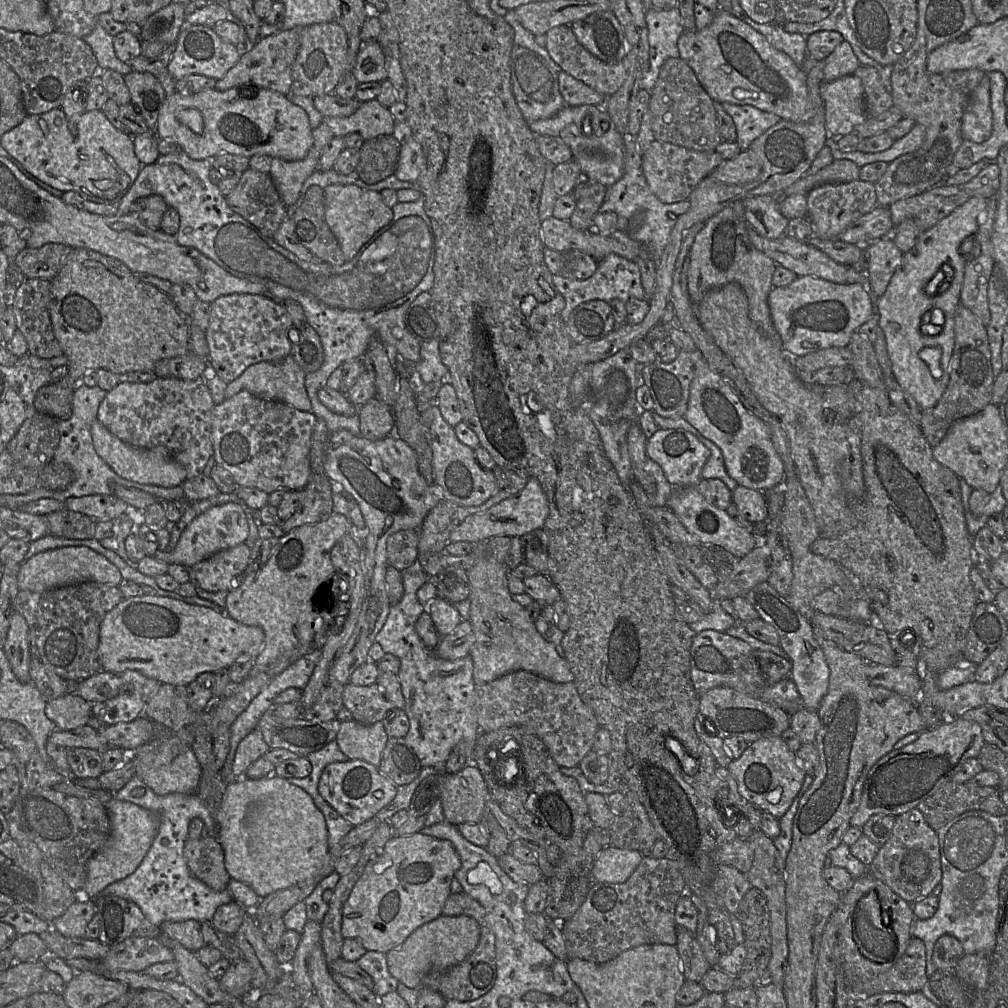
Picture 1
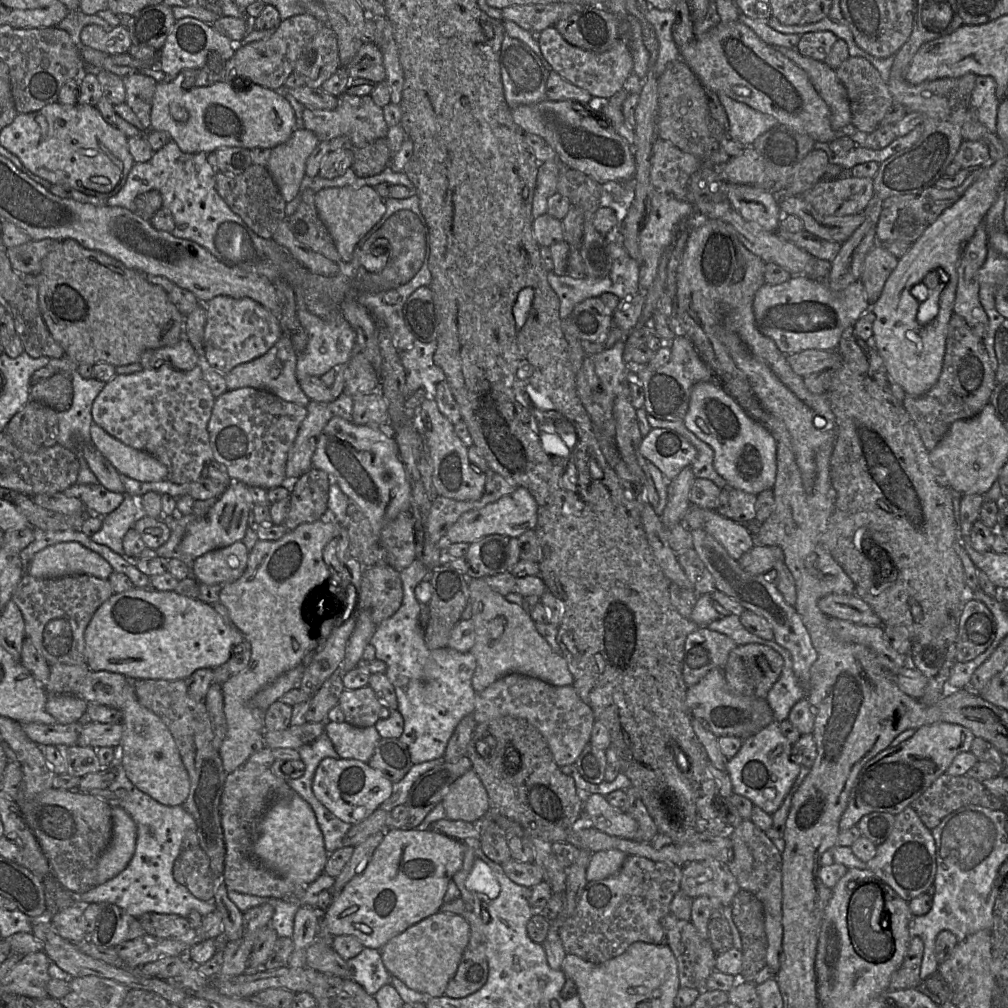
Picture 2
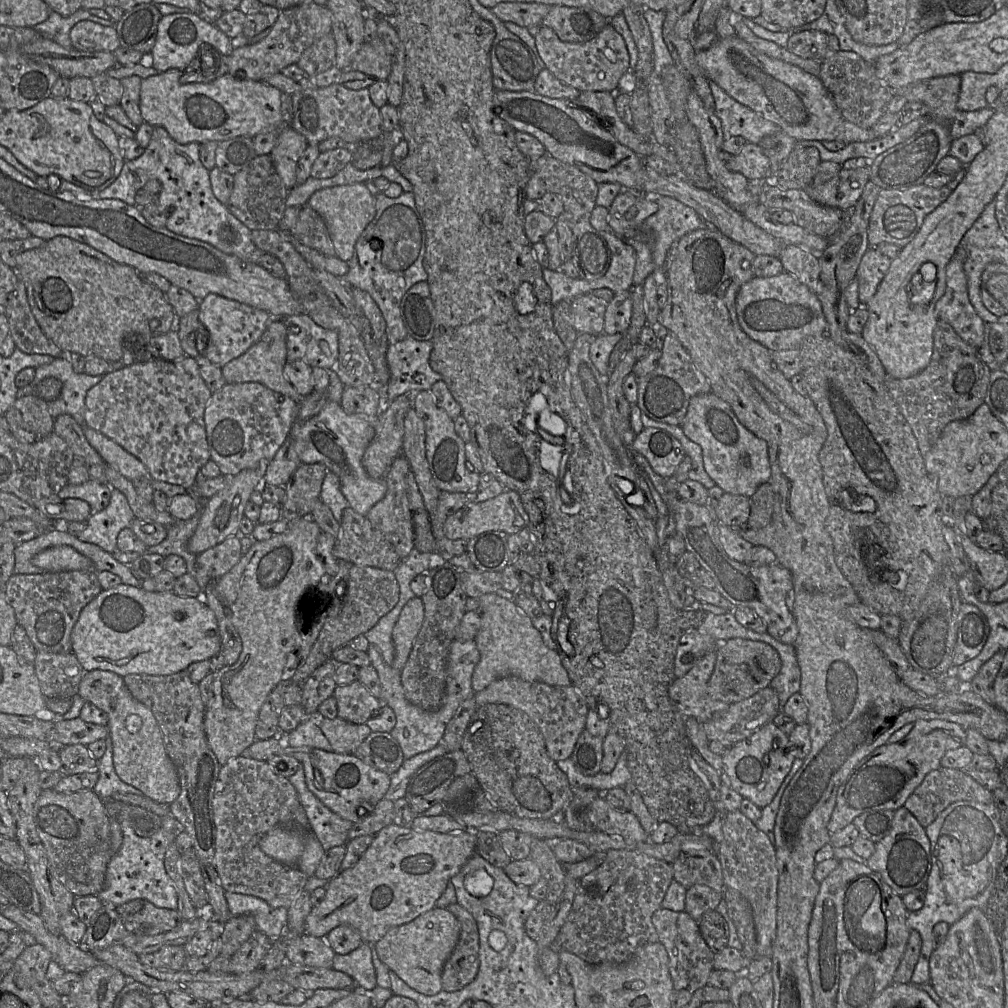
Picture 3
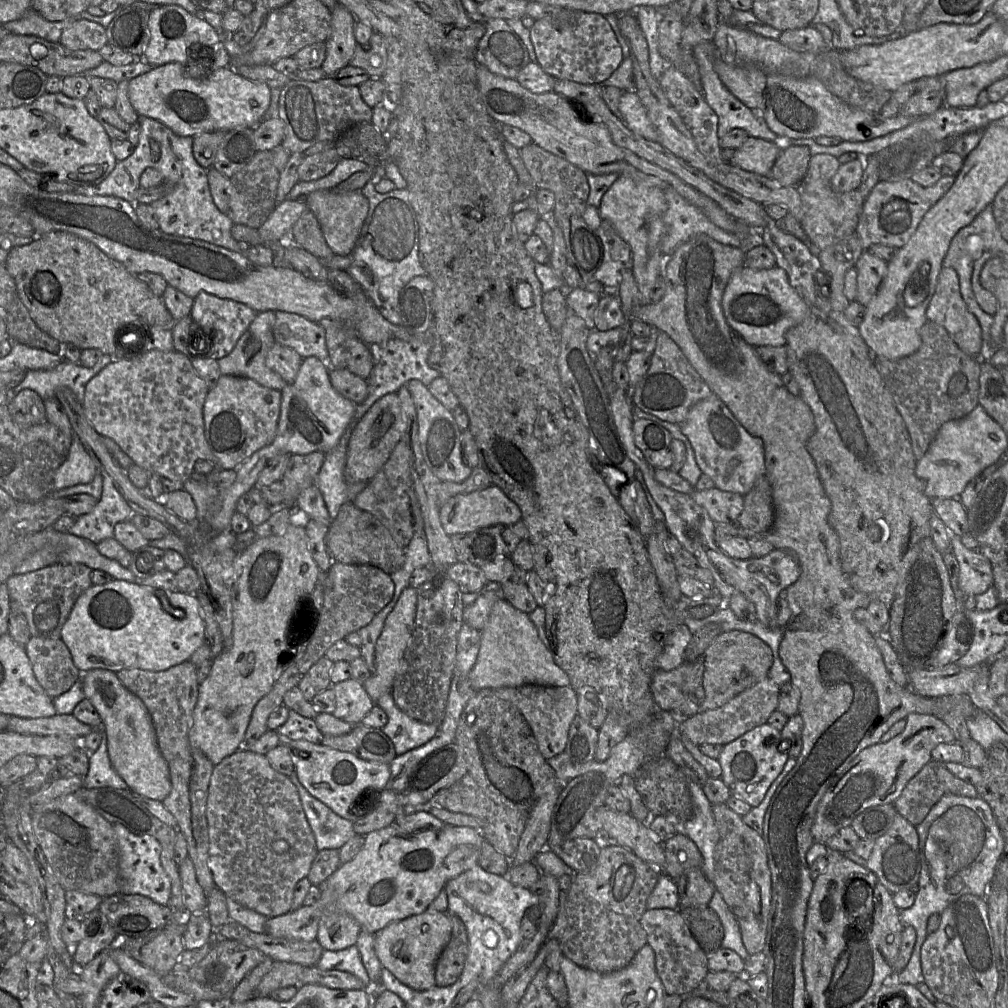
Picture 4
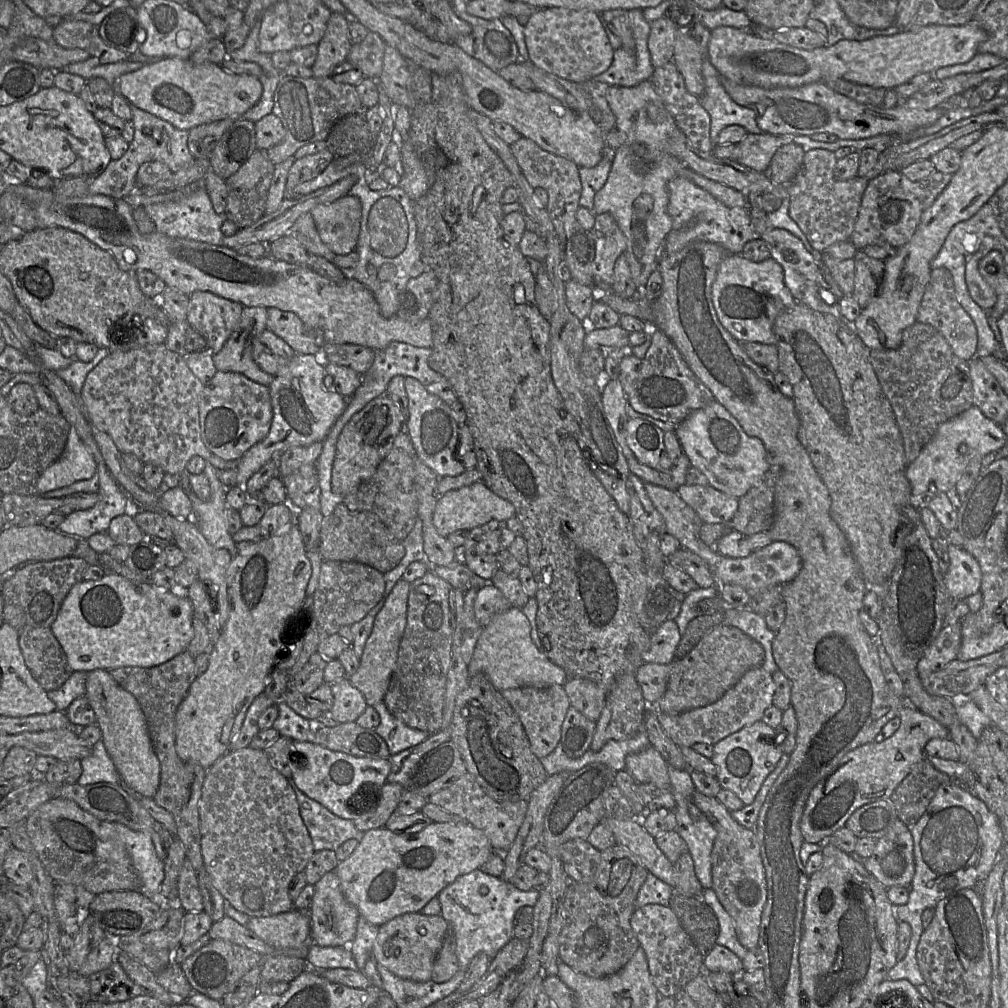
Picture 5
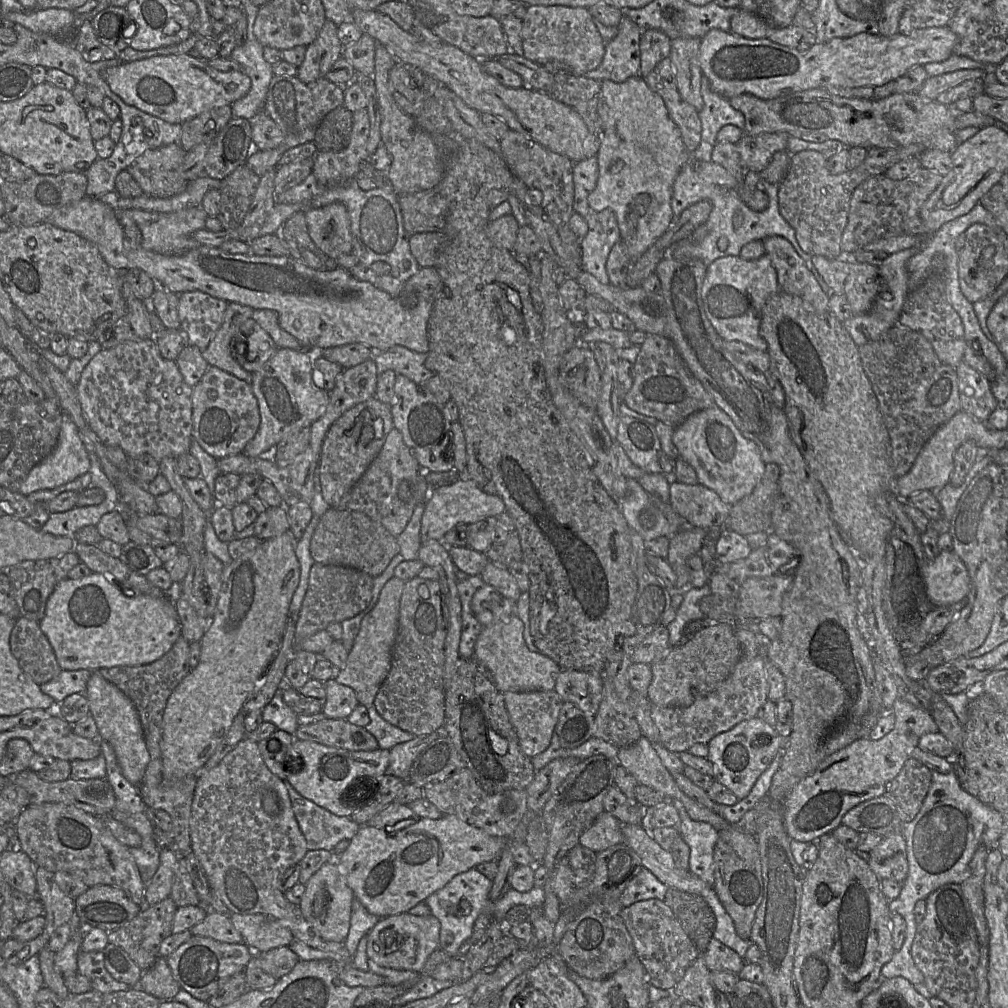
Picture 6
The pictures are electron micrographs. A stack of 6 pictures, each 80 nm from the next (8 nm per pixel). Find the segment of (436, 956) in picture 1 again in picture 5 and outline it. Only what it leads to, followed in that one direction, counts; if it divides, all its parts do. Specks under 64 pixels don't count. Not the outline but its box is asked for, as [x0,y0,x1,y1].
[372,913,449,982]

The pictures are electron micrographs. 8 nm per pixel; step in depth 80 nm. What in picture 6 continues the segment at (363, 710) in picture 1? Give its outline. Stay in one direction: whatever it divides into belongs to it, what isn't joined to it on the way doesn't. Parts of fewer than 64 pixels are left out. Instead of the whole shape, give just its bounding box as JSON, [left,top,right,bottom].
[322,679,359,719]

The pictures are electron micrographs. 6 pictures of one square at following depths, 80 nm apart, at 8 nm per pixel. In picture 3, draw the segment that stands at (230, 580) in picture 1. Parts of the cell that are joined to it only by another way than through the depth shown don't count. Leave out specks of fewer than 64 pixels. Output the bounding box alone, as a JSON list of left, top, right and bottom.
[196,536,242,580]

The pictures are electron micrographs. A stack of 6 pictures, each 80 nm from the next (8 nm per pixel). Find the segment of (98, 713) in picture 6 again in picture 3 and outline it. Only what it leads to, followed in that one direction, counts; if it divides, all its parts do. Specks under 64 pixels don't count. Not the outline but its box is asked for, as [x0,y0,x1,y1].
[78,670,181,804]

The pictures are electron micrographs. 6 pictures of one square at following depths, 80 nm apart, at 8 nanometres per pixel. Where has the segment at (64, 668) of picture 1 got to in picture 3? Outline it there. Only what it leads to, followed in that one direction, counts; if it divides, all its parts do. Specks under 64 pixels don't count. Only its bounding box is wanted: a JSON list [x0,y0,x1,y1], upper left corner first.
[6,571,102,654]

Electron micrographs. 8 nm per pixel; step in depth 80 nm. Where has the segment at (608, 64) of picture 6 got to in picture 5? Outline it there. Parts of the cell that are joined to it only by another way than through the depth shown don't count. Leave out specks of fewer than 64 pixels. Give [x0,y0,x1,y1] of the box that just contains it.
[593,8,655,87]

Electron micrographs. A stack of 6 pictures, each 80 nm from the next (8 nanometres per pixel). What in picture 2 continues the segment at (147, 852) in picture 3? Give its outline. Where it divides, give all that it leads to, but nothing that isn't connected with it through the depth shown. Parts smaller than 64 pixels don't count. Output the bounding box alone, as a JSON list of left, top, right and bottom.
[78,789,216,918]

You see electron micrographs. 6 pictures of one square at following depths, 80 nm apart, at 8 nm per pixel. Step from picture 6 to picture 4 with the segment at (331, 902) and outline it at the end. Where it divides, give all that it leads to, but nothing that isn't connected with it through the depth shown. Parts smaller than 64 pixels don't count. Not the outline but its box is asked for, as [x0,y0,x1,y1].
[316,913,361,950]

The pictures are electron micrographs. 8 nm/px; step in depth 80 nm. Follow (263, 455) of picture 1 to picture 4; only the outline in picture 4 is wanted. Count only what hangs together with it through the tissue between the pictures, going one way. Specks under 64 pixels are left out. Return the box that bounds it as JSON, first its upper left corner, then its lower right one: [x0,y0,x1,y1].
[203,374,280,470]

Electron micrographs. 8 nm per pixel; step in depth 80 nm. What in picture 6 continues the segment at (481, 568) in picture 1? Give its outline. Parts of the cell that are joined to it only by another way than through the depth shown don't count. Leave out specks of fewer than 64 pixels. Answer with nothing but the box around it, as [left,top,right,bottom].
[473,614,562,691]

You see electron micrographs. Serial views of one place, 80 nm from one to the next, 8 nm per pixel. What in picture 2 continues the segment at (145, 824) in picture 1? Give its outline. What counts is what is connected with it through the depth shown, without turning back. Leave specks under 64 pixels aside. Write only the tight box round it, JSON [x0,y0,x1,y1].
[96,807,137,885]

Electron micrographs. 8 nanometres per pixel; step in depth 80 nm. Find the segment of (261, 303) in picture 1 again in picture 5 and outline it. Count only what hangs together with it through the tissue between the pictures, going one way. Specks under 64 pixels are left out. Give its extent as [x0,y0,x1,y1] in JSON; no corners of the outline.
[186,291,243,355]

